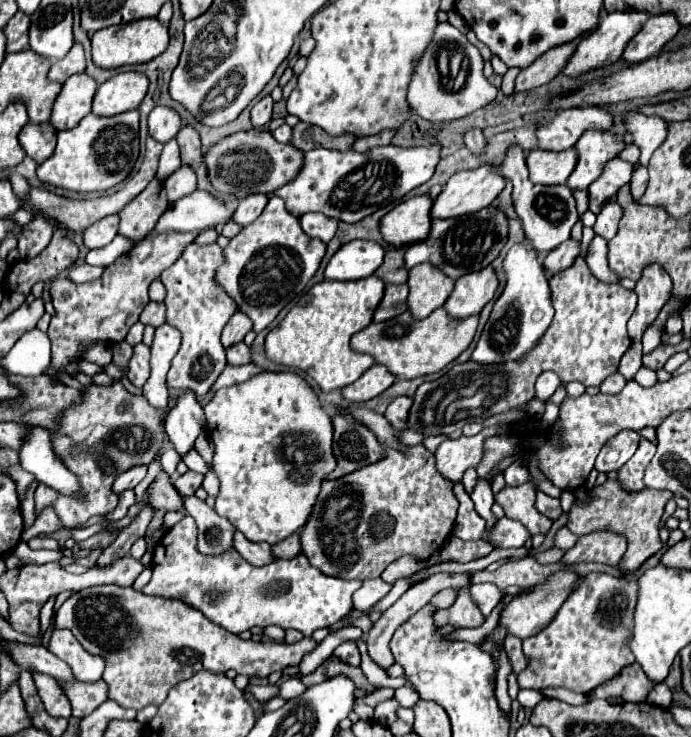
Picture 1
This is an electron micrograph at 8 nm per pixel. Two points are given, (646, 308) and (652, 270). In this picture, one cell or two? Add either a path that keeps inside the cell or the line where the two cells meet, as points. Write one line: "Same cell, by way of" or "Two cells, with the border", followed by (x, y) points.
Same cell, by way of (647, 305)

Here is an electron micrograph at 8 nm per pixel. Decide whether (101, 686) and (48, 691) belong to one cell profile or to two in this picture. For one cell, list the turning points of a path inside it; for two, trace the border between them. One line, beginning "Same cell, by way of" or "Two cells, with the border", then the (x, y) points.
Two cells, with the border (57, 683), (58, 686), (62, 689), (64, 696), (66, 696), (68, 702), (70, 703), (72, 716)

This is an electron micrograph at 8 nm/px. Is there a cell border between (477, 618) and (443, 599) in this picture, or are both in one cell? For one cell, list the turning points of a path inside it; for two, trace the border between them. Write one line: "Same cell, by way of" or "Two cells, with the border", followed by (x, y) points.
Two cells, with the border (438, 610), (451, 607), (451, 605), (455, 603), (455, 601), (457, 600), (458, 590)

